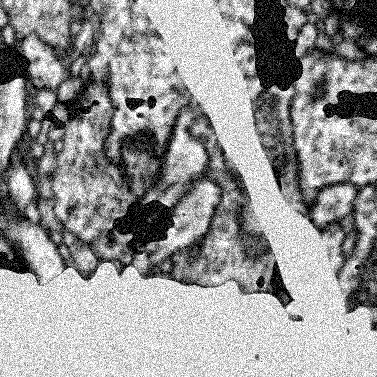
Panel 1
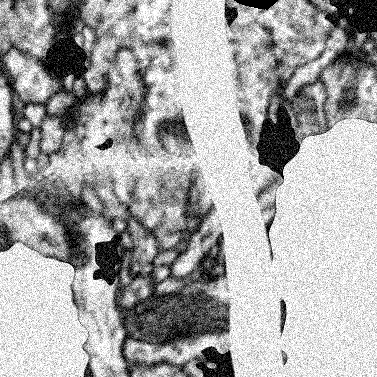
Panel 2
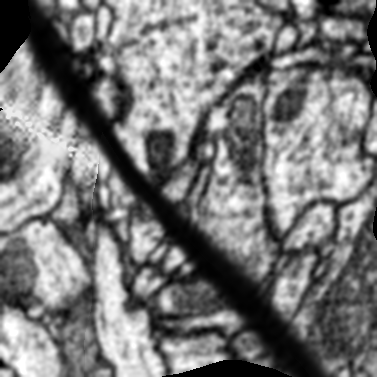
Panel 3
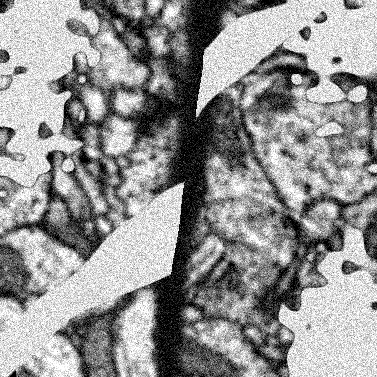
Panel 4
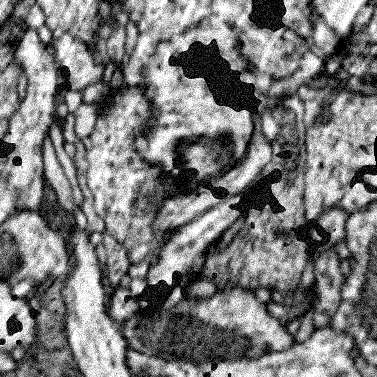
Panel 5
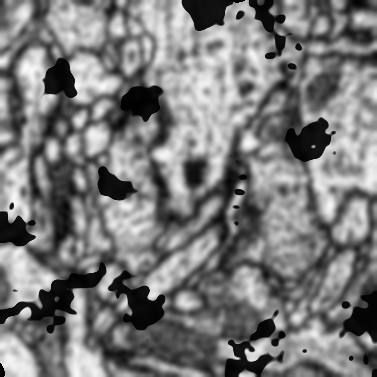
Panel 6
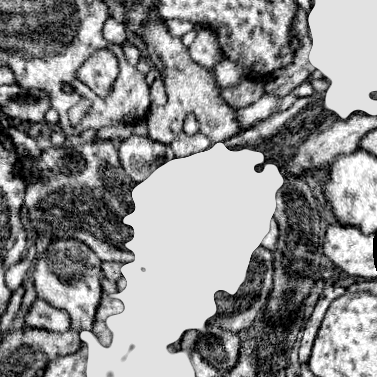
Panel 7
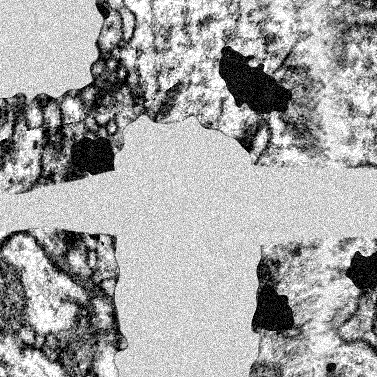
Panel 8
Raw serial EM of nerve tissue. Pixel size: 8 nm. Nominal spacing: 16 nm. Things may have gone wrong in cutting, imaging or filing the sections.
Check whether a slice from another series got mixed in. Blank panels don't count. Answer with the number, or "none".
7

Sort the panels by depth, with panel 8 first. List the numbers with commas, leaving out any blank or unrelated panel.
8, 6, 3, 4, 5, 2, 1

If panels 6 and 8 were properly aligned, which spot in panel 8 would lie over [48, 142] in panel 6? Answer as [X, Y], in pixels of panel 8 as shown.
[31, 110]

